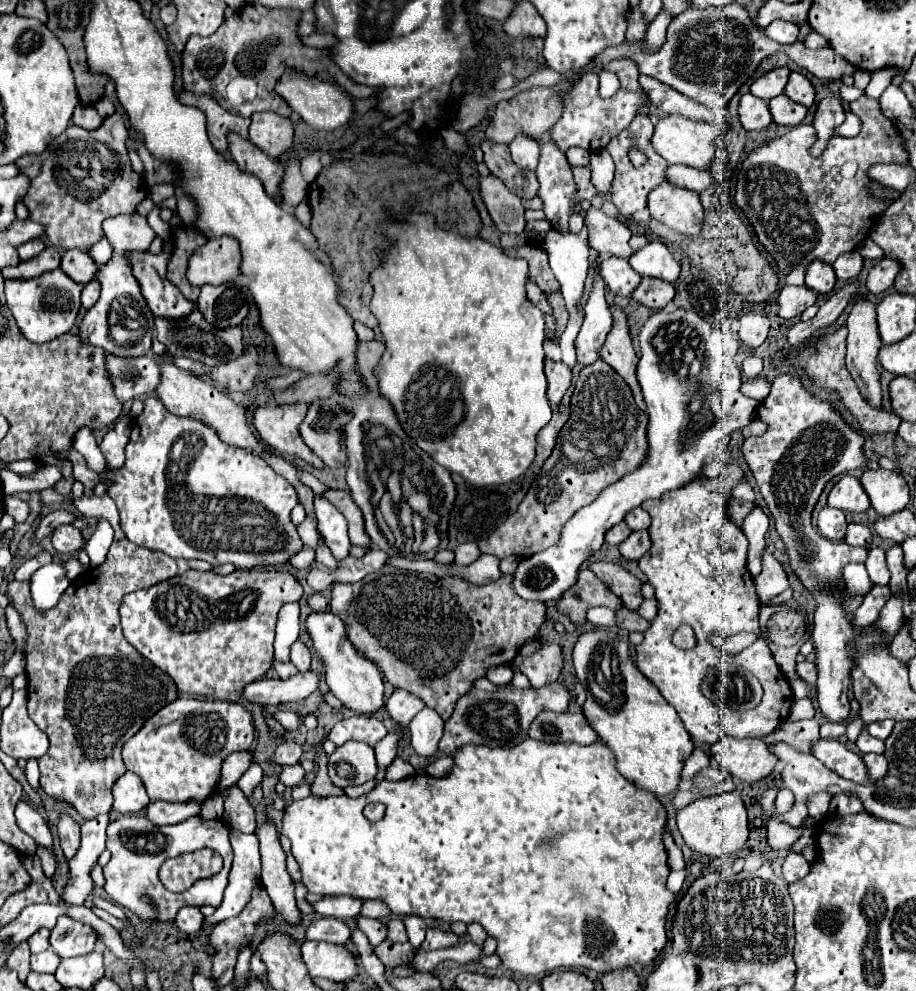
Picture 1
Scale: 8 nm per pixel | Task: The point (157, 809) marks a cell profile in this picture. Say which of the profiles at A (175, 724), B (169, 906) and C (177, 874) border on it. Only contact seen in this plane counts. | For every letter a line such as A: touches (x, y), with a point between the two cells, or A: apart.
A: touches (176, 801)
B: touches (167, 824)
C: apart

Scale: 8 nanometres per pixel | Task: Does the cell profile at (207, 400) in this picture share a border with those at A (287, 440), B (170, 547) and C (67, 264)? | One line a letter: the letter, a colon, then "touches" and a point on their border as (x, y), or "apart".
A: touches (259, 438)
B: touches (208, 426)
C: apart

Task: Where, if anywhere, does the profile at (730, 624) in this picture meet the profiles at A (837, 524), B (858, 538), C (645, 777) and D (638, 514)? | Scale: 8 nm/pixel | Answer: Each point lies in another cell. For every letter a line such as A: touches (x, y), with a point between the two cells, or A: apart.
A: apart
B: apart
C: touches (666, 700)
D: touches (648, 516)

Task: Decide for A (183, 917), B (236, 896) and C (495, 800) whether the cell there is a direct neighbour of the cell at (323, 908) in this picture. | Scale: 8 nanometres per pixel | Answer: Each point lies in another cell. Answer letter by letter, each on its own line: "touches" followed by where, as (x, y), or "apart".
A: apart
B: apart
C: touches (344, 895)

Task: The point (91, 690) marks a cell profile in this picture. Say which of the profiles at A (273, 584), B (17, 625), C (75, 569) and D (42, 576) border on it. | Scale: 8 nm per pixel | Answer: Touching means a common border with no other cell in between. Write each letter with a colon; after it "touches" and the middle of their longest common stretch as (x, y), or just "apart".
A: touches (135, 647)
B: touches (24, 624)
C: touches (77, 576)
D: touches (48, 609)

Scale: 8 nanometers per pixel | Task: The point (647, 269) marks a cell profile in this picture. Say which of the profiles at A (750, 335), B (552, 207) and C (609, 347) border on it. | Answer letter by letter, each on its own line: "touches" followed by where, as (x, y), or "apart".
A: apart
B: apart
C: apart

